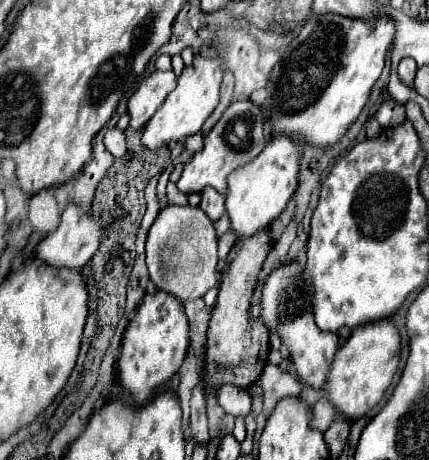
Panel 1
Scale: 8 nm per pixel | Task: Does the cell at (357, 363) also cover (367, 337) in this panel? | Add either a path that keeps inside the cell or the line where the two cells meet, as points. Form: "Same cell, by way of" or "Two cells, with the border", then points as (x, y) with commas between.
Same cell, by way of (359, 350)

